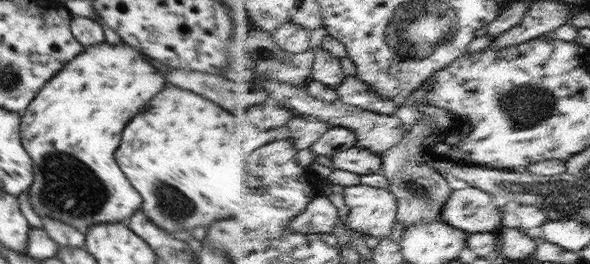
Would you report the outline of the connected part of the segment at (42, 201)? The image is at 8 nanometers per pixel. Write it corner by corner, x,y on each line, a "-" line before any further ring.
104,41
90,45
59,70
21,113
20,138
33,160
33,184
28,189
29,201
39,218
51,218
86,234
95,223
127,222
142,207
142,197
127,181
115,163
115,151
121,143
125,125
149,103
149,99
167,85
159,72
134,47
122,42
111,45

